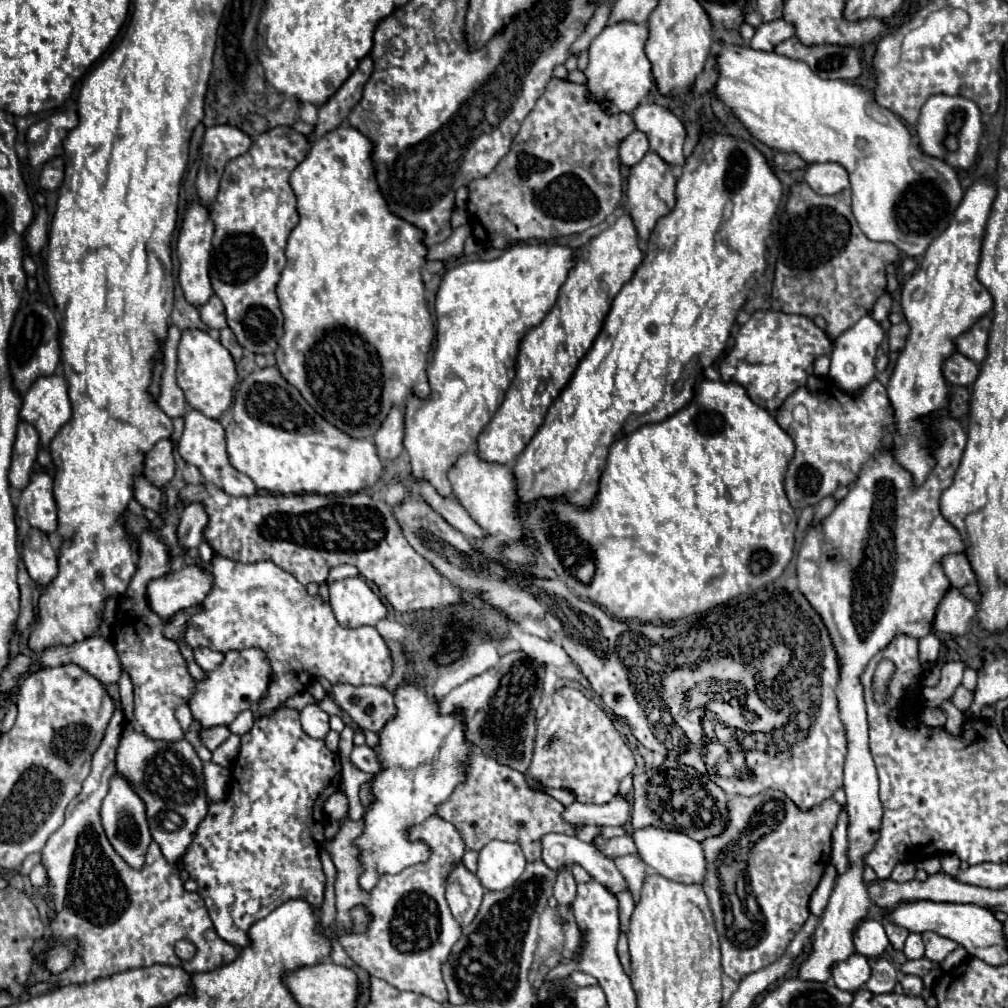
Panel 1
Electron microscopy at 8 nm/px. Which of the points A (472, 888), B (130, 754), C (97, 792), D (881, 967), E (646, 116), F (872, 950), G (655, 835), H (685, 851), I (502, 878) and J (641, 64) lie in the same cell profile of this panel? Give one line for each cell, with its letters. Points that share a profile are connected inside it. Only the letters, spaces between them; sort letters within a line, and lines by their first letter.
A
B
C
D
E
F
G H
I
J

